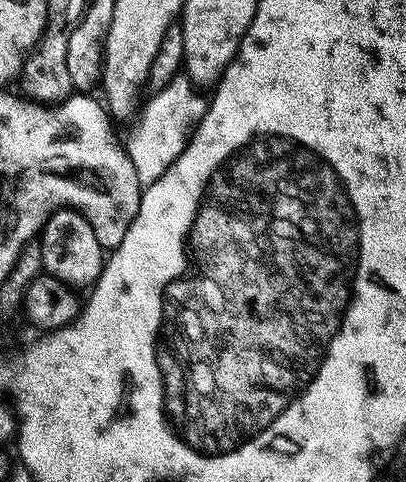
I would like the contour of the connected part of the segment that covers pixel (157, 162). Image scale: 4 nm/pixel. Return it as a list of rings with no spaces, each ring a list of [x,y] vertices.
[[[179,75],[157,90],[150,102],[145,102],[140,113],[142,119],[128,144],[132,167],[136,167],[136,179],[142,186],[156,183],[156,179],[160,179],[160,175],[164,175],[164,171],[168,171],[168,167],[172,167],[172,163],[176,163],[178,156],[186,149],[196,122],[208,108],[207,98],[198,93],[201,93],[199,86],[188,76]]]

